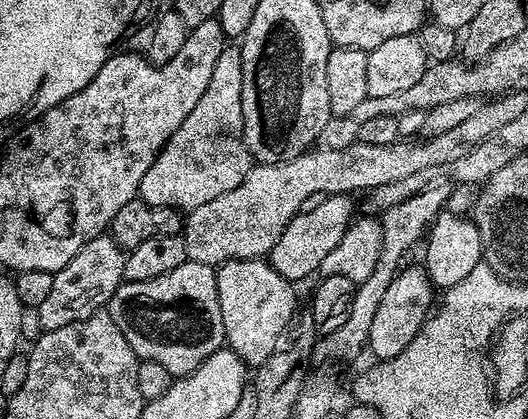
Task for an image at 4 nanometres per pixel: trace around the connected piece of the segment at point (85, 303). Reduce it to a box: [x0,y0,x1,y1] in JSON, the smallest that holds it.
[35,234,126,332]

